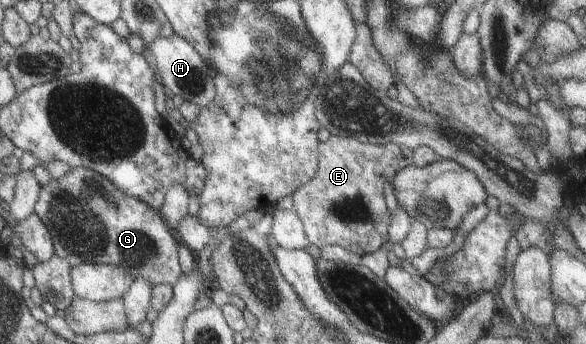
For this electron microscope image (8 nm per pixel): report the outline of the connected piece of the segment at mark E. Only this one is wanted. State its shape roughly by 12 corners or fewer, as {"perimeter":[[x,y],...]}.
{"perimeter":[[329,136],[291,194],[308,242],[388,241],[385,185],[412,149]]}

